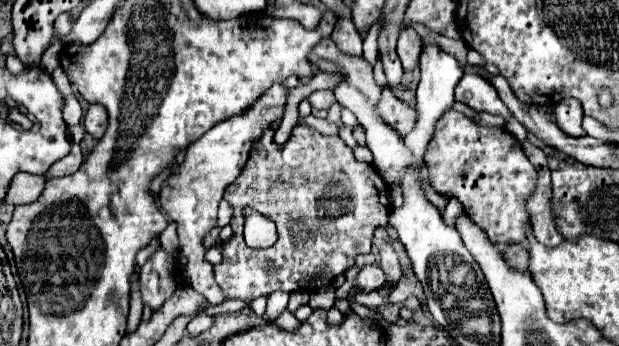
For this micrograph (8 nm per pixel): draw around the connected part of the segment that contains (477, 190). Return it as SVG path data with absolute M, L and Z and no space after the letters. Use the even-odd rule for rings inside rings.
M448 110L436 122L436 132L424 162L430 184L438 194L460 200L466 216L488 234L494 246L524 244L526 232L532 226L526 202L536 190L538 176L536 168L522 152L522 146L504 128L478 126L462 112Z

